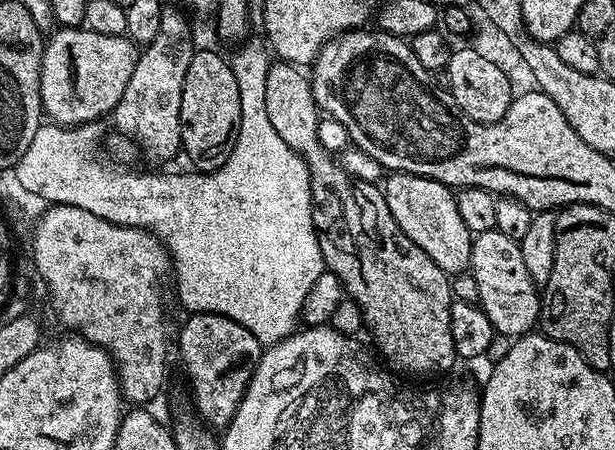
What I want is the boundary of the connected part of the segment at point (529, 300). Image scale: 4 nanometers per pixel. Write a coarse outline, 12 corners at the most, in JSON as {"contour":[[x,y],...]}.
{"contour":[[473,235],[468,270],[495,334],[516,339],[542,316],[518,240]]}

